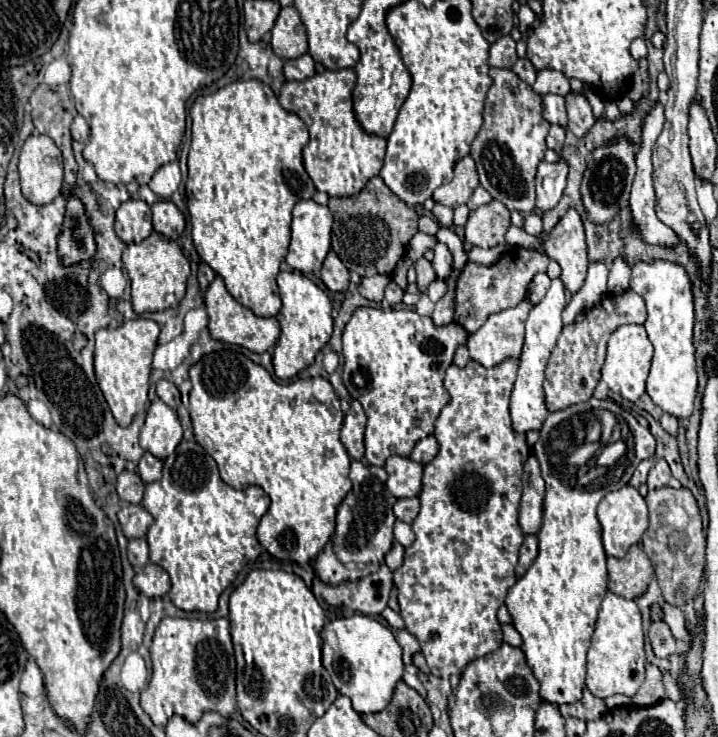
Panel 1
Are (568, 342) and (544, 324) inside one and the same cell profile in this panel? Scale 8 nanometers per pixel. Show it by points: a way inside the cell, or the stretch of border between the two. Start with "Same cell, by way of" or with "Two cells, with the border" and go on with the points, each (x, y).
Two cells, with the border (549, 413), (543, 389), (545, 369), (547, 368), (550, 354), (556, 347), (556, 342), (562, 333), (562, 328), (566, 324)

